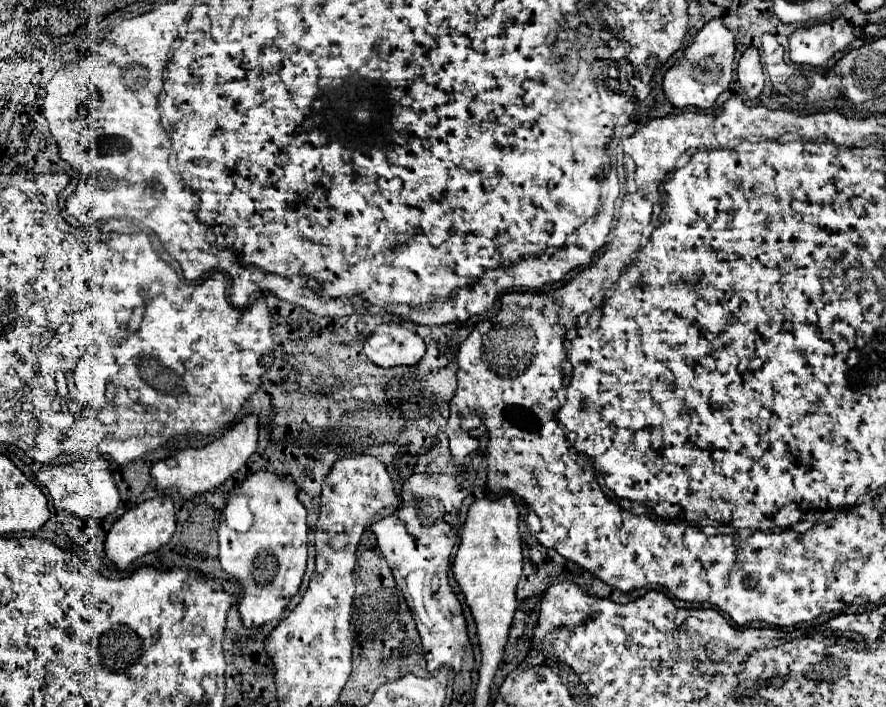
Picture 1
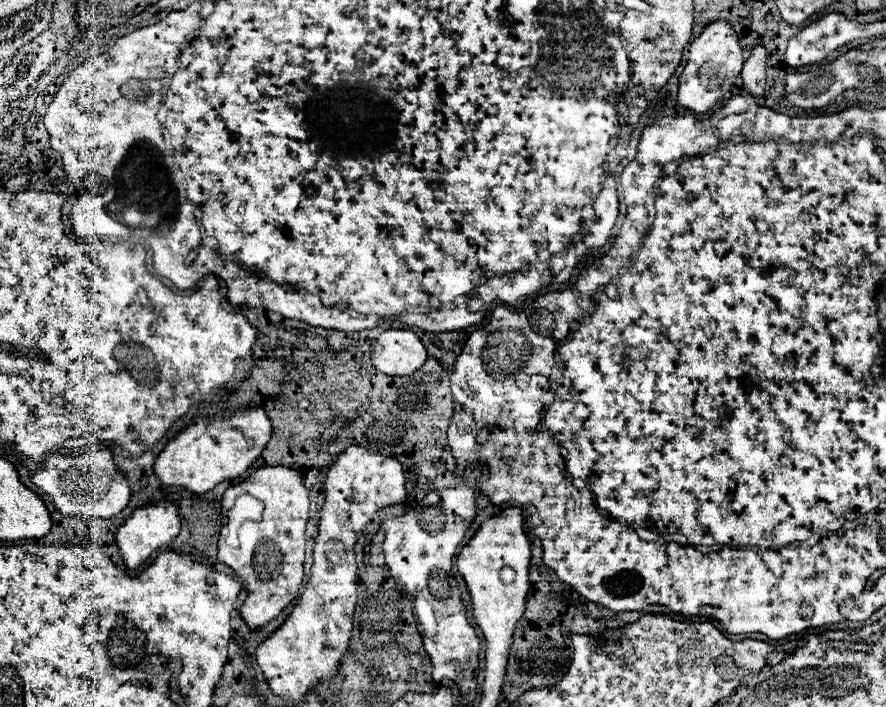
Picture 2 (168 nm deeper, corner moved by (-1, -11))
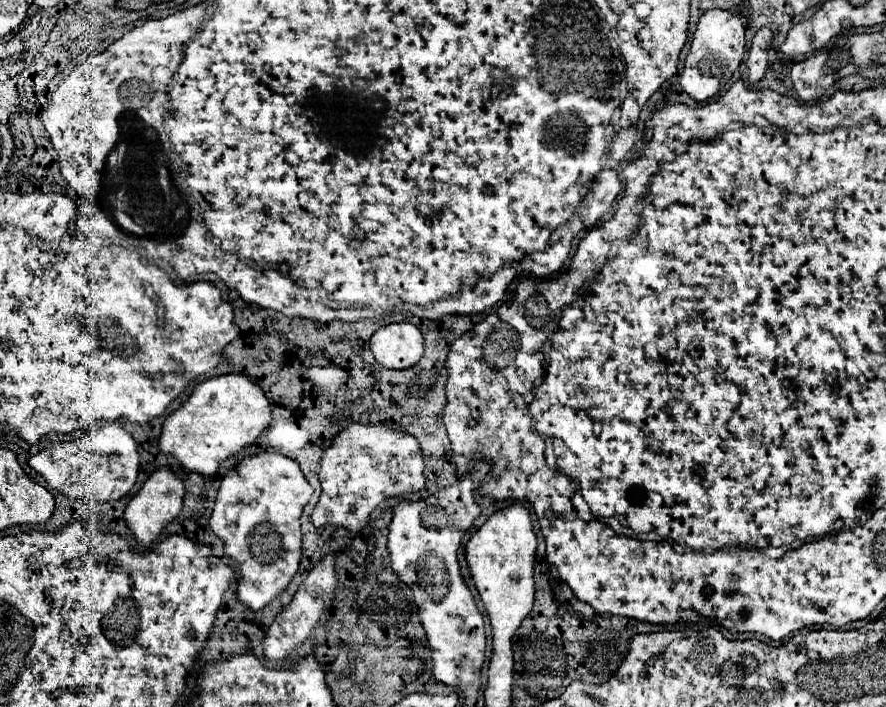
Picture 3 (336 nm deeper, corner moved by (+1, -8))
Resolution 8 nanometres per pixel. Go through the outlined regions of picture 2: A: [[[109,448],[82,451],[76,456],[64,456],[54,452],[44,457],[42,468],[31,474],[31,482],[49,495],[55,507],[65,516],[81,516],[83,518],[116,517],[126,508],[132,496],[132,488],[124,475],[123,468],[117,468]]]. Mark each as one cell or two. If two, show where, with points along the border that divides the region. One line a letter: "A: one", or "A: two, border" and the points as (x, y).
A: one

